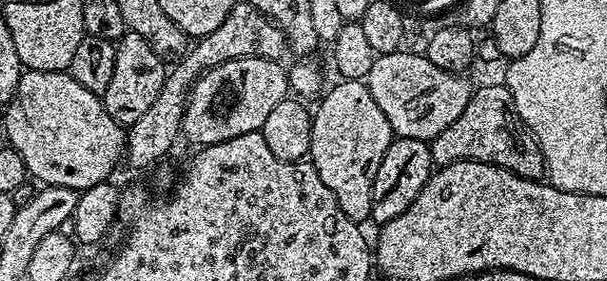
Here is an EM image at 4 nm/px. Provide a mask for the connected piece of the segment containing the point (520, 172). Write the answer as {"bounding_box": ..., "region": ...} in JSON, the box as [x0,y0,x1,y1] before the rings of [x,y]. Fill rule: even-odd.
{"bounding_box":[429,83,547,180],"region":[[[497,83],[490,87],[478,86],[472,92],[463,113],[431,140],[429,148],[433,154],[433,162],[437,167],[446,167],[455,161],[470,159],[502,167],[524,179],[544,180],[547,172],[543,153],[519,117],[508,87]]]}

